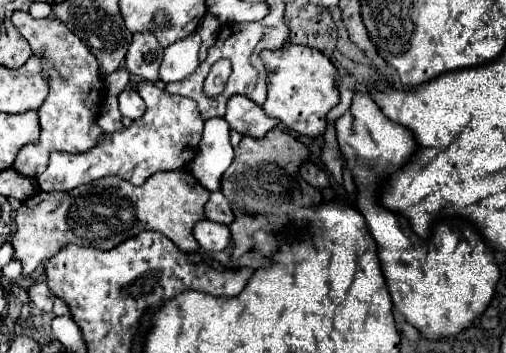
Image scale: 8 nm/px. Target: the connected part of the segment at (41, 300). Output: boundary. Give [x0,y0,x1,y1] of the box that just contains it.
[29,283,55,313]

